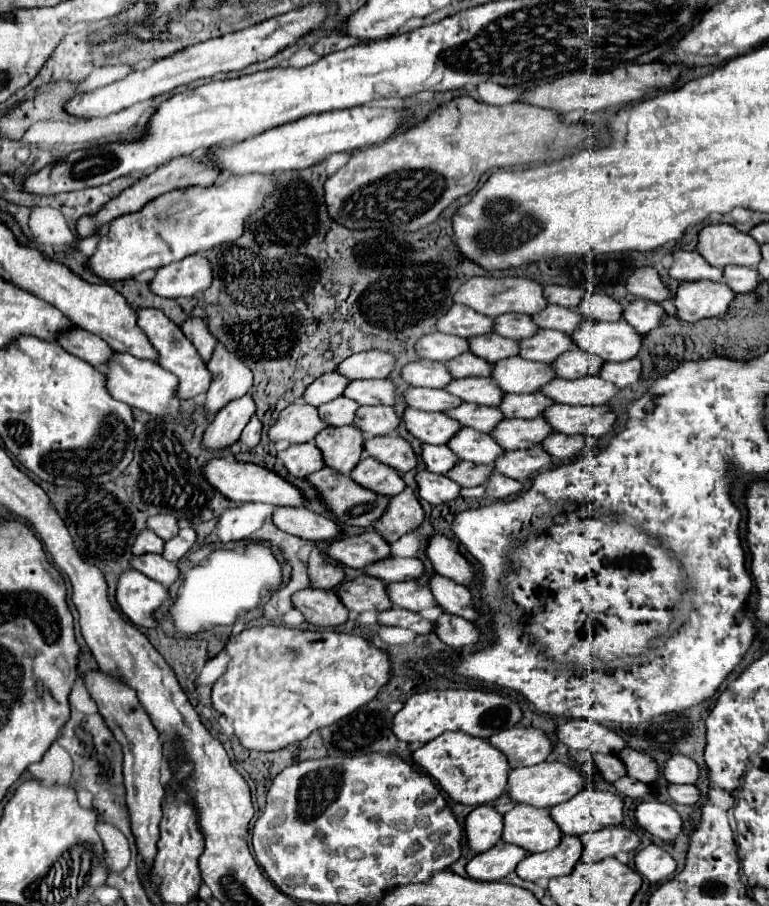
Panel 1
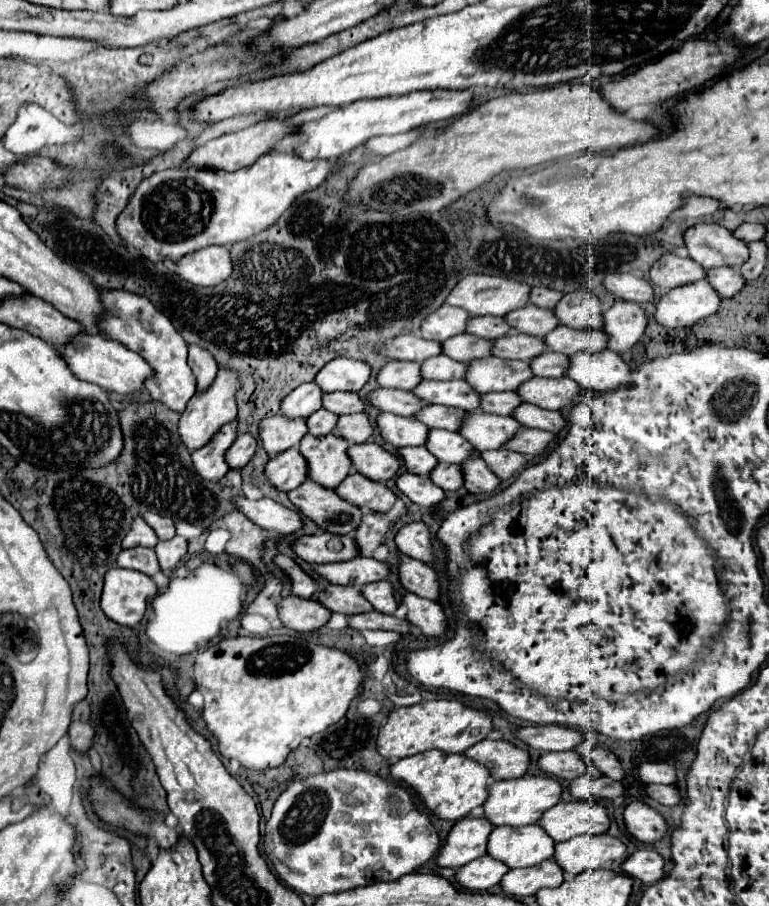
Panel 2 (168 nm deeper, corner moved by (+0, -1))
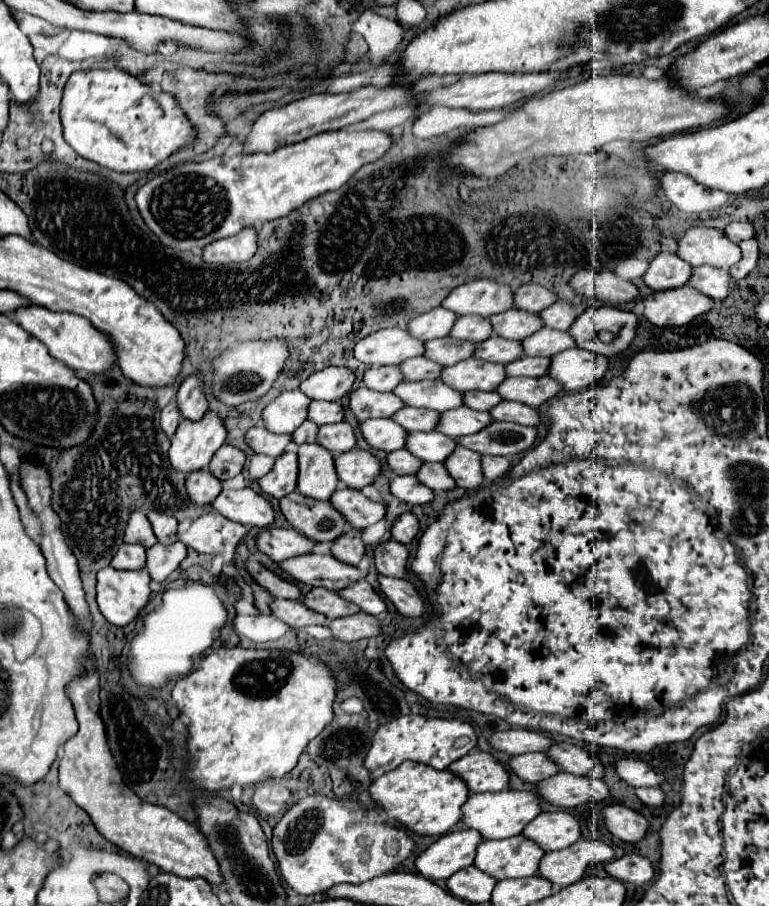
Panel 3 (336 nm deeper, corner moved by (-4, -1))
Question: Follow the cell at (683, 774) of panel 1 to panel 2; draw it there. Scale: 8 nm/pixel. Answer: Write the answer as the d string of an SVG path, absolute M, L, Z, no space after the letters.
M642 763L638 767L638 779L642 783L674 783L676 771L668 763Z

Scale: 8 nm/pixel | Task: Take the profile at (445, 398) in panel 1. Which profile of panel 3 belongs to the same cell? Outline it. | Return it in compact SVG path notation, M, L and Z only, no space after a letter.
M360 387L350 395L350 407L358 421L366 421L372 417L392 417L396 411L406 407L402 399L396 399L394 393L378 393L368 387Z

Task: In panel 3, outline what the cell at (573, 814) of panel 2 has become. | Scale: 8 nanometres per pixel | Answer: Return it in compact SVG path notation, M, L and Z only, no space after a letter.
M568 811L540 813L524 827L522 833L536 841L544 851L566 849L582 837L580 821Z

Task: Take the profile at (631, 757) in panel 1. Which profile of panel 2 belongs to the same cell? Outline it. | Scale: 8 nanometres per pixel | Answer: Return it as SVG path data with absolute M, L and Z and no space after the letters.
M582 741L578 747L574 747L574 751L578 751L582 755L582 759L592 765L596 771L600 771L604 777L610 777L610 779L624 779L624 771L620 767L620 761L618 757L612 753L612 751L606 751L598 745L594 745L592 741Z

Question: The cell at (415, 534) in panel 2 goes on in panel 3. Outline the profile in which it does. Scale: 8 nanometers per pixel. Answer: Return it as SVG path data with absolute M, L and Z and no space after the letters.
M404 513L392 525L392 539L400 541L404 545L410 545L412 539L418 535L418 531L420 531L420 525L418 525L416 515L414 513Z

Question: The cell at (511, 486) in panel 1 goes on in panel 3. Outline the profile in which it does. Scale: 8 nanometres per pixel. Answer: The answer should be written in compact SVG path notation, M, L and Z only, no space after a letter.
M456 447L454 453L444 461L448 467L448 473L454 477L456 485L462 489L476 489L484 483L484 473L482 473L482 455L468 449L468 447Z

